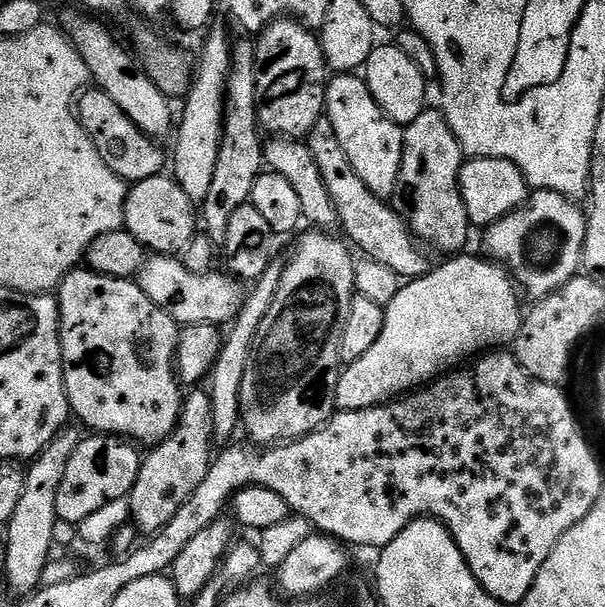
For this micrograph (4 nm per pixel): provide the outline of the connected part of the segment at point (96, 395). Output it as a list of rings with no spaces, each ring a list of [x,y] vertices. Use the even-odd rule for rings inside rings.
[[[86,266],[74,268],[67,275],[57,289],[57,299],[59,301],[59,337],[61,338],[61,354],[63,355],[65,390],[71,403],[74,419],[76,421],[79,419],[80,422],[78,421],[78,423],[84,429],[86,429],[85,427],[91,428],[87,430],[90,430],[92,433],[121,436],[139,446],[144,446],[143,444],[154,446],[162,440],[168,440],[173,434],[175,427],[179,424],[179,416],[183,412],[183,402],[185,399],[185,392],[181,387],[181,381],[175,367],[175,351],[179,349],[180,325],[175,323],[175,319],[172,316],[165,314],[165,310],[161,310],[161,306],[157,306],[157,302],[153,302],[148,298],[134,279],[122,280],[121,278],[113,278],[105,274],[97,274]]]

